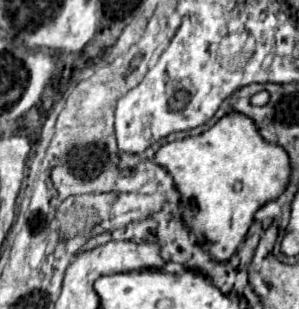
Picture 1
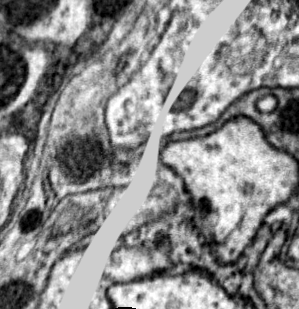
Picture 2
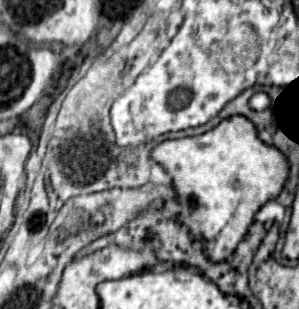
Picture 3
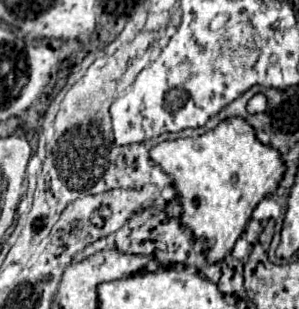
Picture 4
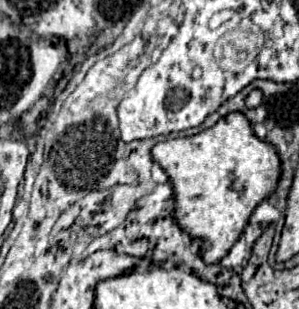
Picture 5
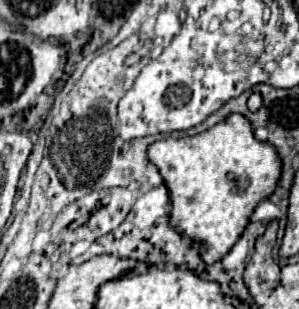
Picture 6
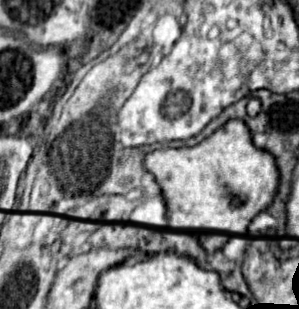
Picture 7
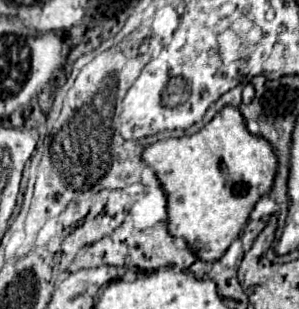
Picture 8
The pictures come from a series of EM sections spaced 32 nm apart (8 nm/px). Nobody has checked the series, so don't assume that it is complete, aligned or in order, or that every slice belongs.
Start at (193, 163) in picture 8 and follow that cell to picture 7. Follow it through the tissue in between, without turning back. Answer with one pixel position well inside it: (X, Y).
(212, 193)

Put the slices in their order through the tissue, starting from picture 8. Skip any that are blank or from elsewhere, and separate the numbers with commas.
8, 7, 6, 5, 4, 3, 2, 1

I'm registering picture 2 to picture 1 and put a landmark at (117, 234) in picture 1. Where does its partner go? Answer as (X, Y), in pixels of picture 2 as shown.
(130, 239)

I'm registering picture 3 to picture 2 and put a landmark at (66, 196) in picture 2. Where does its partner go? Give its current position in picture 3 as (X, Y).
(70, 197)

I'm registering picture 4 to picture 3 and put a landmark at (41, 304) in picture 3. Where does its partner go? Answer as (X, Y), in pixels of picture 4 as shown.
(42, 303)

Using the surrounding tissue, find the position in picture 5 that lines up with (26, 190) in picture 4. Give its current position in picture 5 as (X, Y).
(23, 193)

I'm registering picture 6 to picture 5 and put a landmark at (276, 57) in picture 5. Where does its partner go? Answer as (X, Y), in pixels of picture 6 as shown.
(277, 62)

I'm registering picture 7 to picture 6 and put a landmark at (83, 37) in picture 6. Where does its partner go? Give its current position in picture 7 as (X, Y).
(82, 45)

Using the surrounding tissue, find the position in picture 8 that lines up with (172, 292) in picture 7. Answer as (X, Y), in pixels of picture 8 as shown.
(171, 306)

